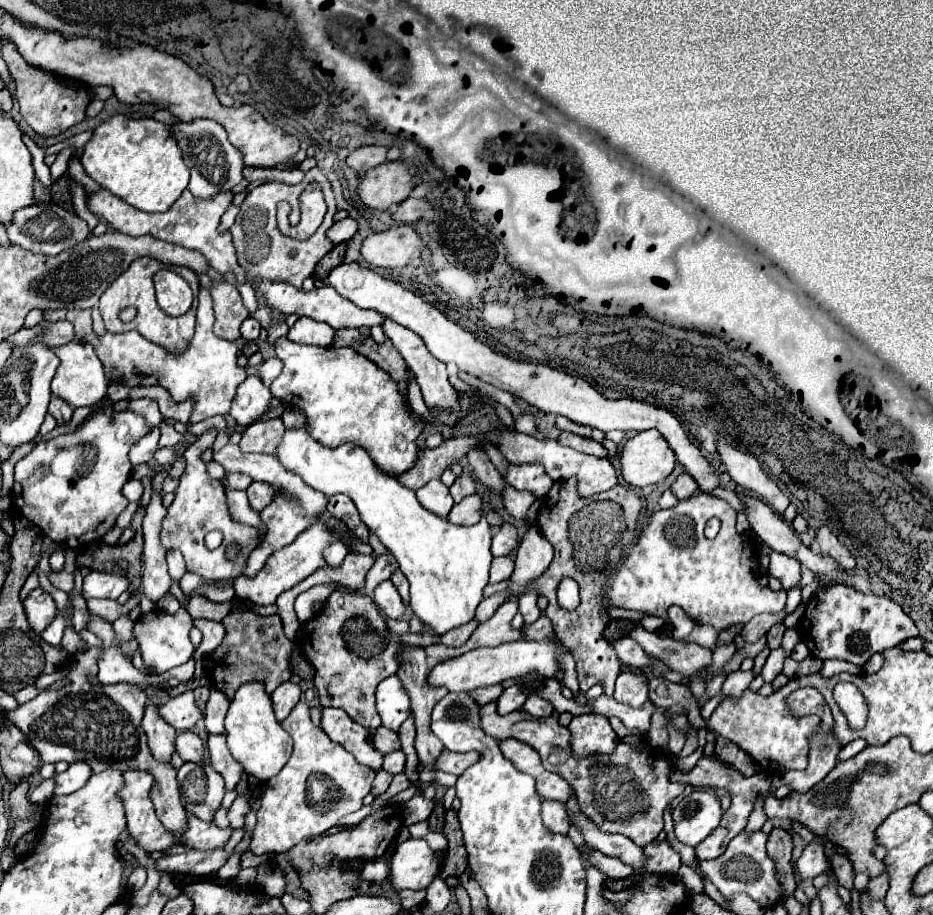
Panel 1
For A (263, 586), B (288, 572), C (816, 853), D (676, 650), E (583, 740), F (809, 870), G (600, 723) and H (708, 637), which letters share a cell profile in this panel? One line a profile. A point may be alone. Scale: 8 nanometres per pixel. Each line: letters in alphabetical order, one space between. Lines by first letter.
A B
C F
D
E G
H

